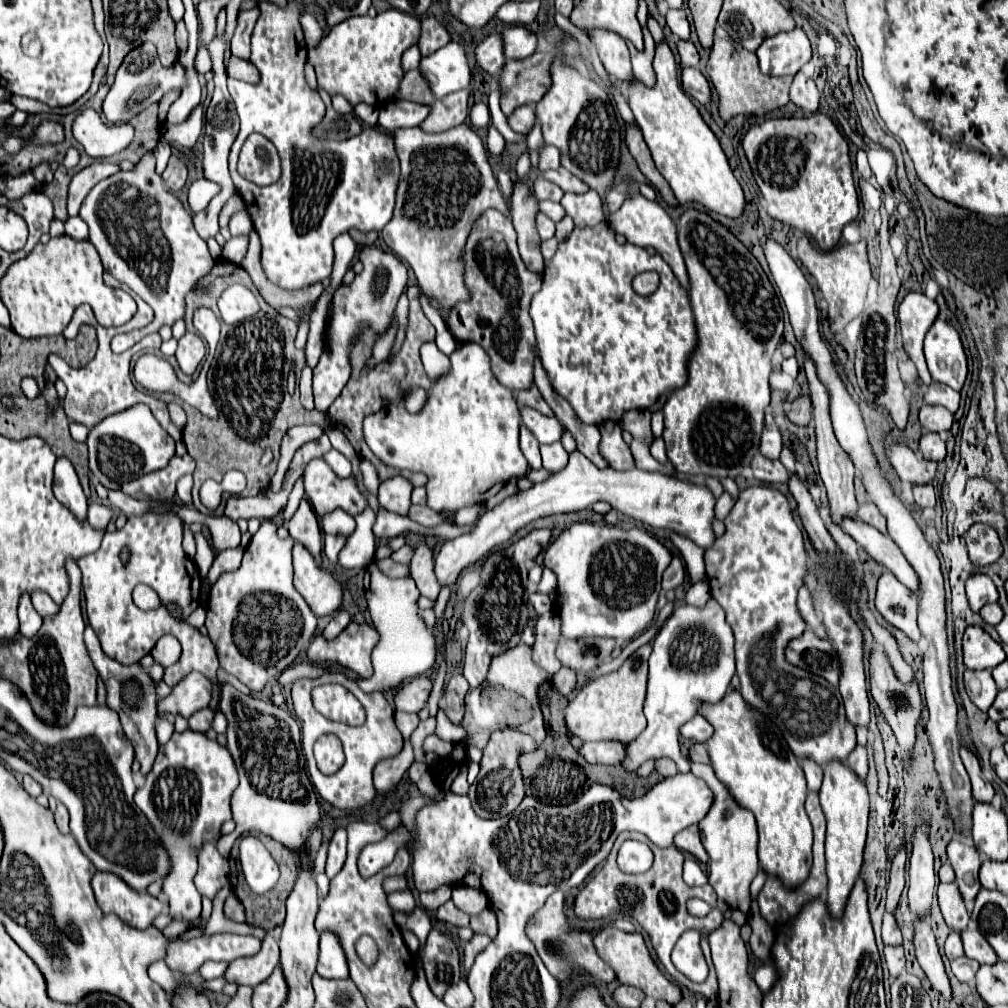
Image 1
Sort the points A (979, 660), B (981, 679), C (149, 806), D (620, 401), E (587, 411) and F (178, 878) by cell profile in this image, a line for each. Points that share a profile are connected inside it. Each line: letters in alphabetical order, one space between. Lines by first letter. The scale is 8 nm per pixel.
A
B
C F
D E

